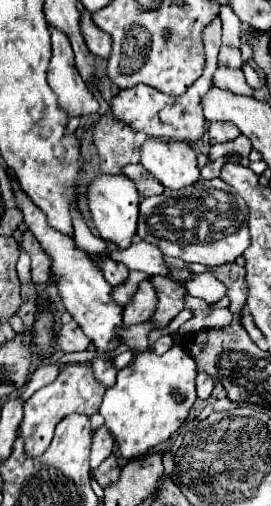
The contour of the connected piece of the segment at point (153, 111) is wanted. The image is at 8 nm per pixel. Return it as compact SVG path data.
M216 18L206 30L204 30L204 50L206 50L206 68L202 78L198 78L194 82L194 86L188 88L186 94L174 98L168 94L162 94L146 84L140 84L136 88L128 88L122 90L114 100L112 100L112 110L114 116L118 120L122 120L124 124L132 126L136 132L144 132L150 138L160 138L160 140L182 140L182 142L196 142L202 132L204 132L204 114L202 114L202 94L206 94L206 90L210 90L212 86L212 76L216 70L216 56L220 50L220 32L222 32L222 24Z

